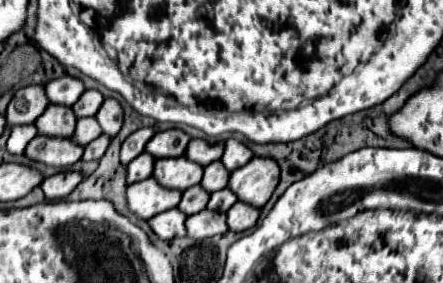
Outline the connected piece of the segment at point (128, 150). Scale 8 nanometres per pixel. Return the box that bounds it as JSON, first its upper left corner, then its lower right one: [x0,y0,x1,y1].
[120,128,154,166]

